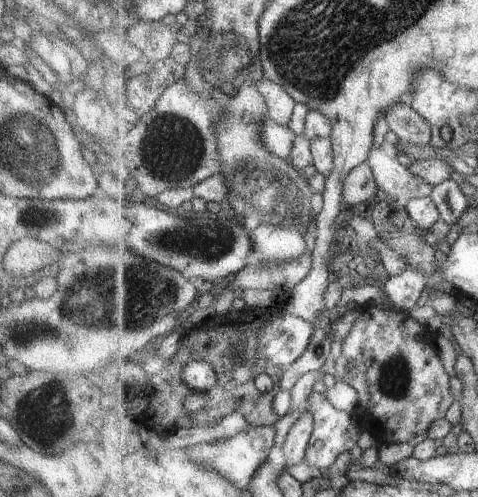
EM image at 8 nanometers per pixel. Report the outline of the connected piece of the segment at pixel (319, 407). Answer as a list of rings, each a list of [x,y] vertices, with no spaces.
[[[317,389],[310,393],[307,403],[310,406],[311,412],[313,412],[313,416],[315,416],[315,430],[313,431],[308,448],[307,464],[313,471],[332,469],[334,467],[333,464],[337,462],[337,458],[343,452],[351,450],[359,442],[361,430],[355,422],[357,416],[335,408],[329,402],[327,393]]]

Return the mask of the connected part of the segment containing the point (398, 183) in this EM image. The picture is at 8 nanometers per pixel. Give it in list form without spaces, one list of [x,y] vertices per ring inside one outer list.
[[[382,142],[374,144],[368,160],[381,196],[395,199],[400,203],[408,203],[417,198],[431,197],[434,185],[415,176],[399,162],[399,150],[395,144]]]

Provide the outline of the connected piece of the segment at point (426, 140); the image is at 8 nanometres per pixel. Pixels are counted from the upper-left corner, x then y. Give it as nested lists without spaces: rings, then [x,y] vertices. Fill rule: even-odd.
[[[409,104],[391,106],[385,122],[399,141],[419,146],[431,146],[431,124]]]

